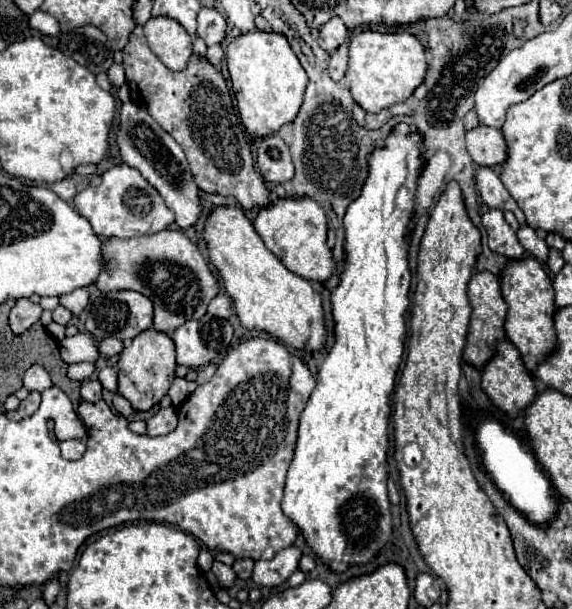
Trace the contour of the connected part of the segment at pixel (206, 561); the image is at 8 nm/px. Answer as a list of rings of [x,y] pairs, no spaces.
[[[201,549],[197,558],[197,564],[200,570],[207,573],[211,570],[214,561],[213,555],[207,549]]]

